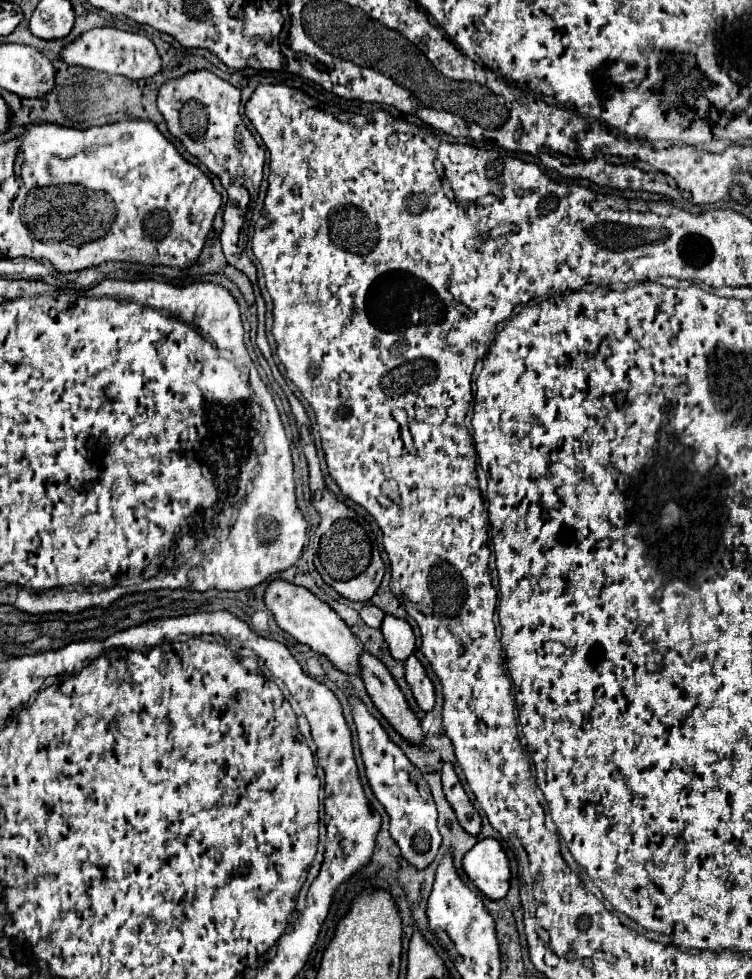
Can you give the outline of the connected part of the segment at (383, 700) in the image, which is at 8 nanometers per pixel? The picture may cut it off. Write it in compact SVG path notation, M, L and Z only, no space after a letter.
M361 652L359 656L359 676L365 684L367 694L371 696L375 708L385 716L385 720L405 738L413 742L423 742L425 732L409 710L403 692L391 678L389 670L381 660L371 656L369 652Z

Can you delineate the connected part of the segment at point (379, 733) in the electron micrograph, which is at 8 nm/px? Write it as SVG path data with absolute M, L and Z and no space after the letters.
M349 696L349 706L353 712L353 722L359 736L359 748L361 756L367 768L367 780L375 794L375 798L385 806L391 822L391 838L397 842L401 856L415 868L425 870L437 856L441 846L441 834L437 830L437 810L433 804L433 796L429 792L429 786L425 784L421 772L409 762L409 758L401 752L401 748L391 742L383 726L377 718L373 718L365 704Z

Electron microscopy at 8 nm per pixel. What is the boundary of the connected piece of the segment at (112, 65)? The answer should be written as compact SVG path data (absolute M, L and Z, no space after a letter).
M93 28L89 32L83 32L77 40L73 40L69 46L61 50L59 58L69 66L93 68L107 74L121 74L135 80L153 76L161 68L161 58L149 38L137 32L127 32L127 30L117 30L117 28Z

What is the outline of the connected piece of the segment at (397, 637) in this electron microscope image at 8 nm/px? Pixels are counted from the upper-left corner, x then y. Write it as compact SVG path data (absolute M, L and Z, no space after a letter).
M385 616L383 618L383 624L381 624L381 632L383 632L383 640L387 642L389 646L389 652L395 660L401 660L405 662L413 648L415 648L415 636L413 636L413 630L411 626L401 620L401 618L395 618L395 616Z

